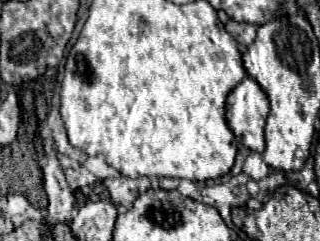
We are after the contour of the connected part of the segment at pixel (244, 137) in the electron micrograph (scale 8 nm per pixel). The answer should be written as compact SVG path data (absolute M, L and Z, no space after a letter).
M243 78L239 86L227 96L225 106L227 124L235 134L235 140L253 152L265 150L263 128L269 114L267 94L253 78Z

